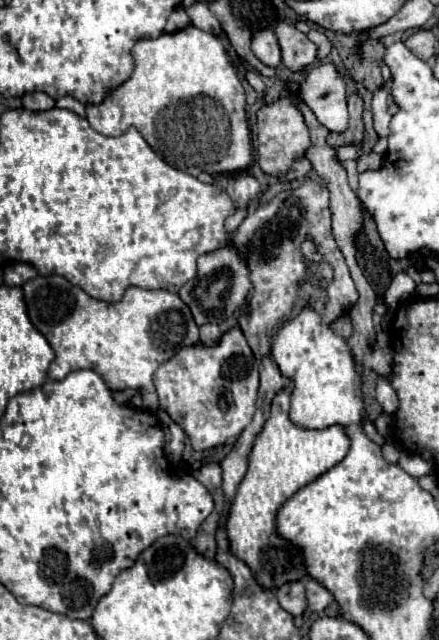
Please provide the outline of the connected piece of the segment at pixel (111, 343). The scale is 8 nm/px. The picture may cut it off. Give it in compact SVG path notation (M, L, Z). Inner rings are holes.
M49 275L27 281L23 285L23 297L33 327L55 351L55 359L49 367L49 379L59 381L71 371L91 369L97 371L113 391L141 389L143 405L151 413L159 407L151 381L155 369L169 361L181 345L193 345L199 341L199 327L193 321L189 307L179 299L179 295L163 289L149 291L129 287L119 303L105 303L87 295L81 287L71 285L65 277ZM153 323L157 323L157 333L153 331ZM167 327L177 333L177 343L171 343L173 337Z

